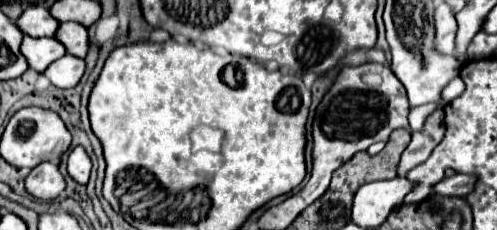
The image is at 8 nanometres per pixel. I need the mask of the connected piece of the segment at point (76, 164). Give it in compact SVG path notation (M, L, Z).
M75 146L73 152L69 154L67 174L69 174L75 182L79 182L79 184L87 184L87 182L89 182L91 158L87 156L87 152L85 152L81 146Z

